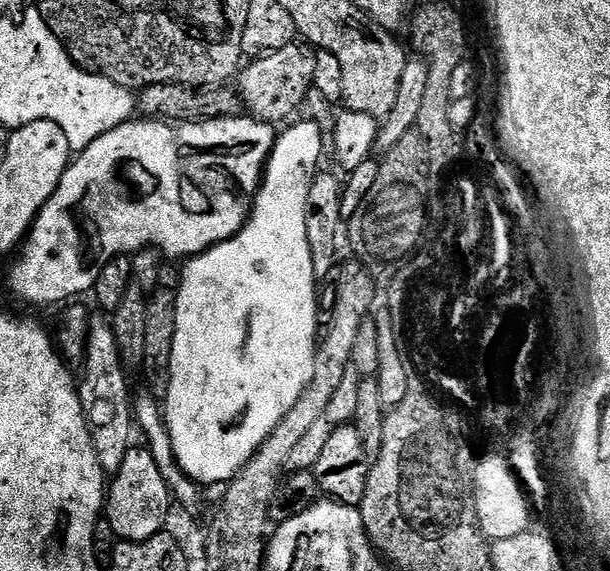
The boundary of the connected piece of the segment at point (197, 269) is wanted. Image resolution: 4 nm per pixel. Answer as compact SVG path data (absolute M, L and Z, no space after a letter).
M305 118L302 124L289 128L276 137L272 152L265 162L261 183L253 197L251 215L245 225L230 238L214 248L209 248L199 256L194 256L189 264L179 272L179 283L175 289L177 297L177 313L175 314L175 342L171 350L171 370L169 371L169 391L167 407L164 409L165 424L171 434L171 446L175 450L177 465L189 475L190 480L198 485L221 484L233 479L247 466L247 462L263 446L263 442L279 426L279 422L295 406L299 394L307 388L315 374L315 362L319 359L319 340L317 344L317 286L318 279L313 277L311 248L308 246L306 227L306 207L308 191L311 190L313 179L319 172L317 163L321 160L321 139L323 133L316 121Z

